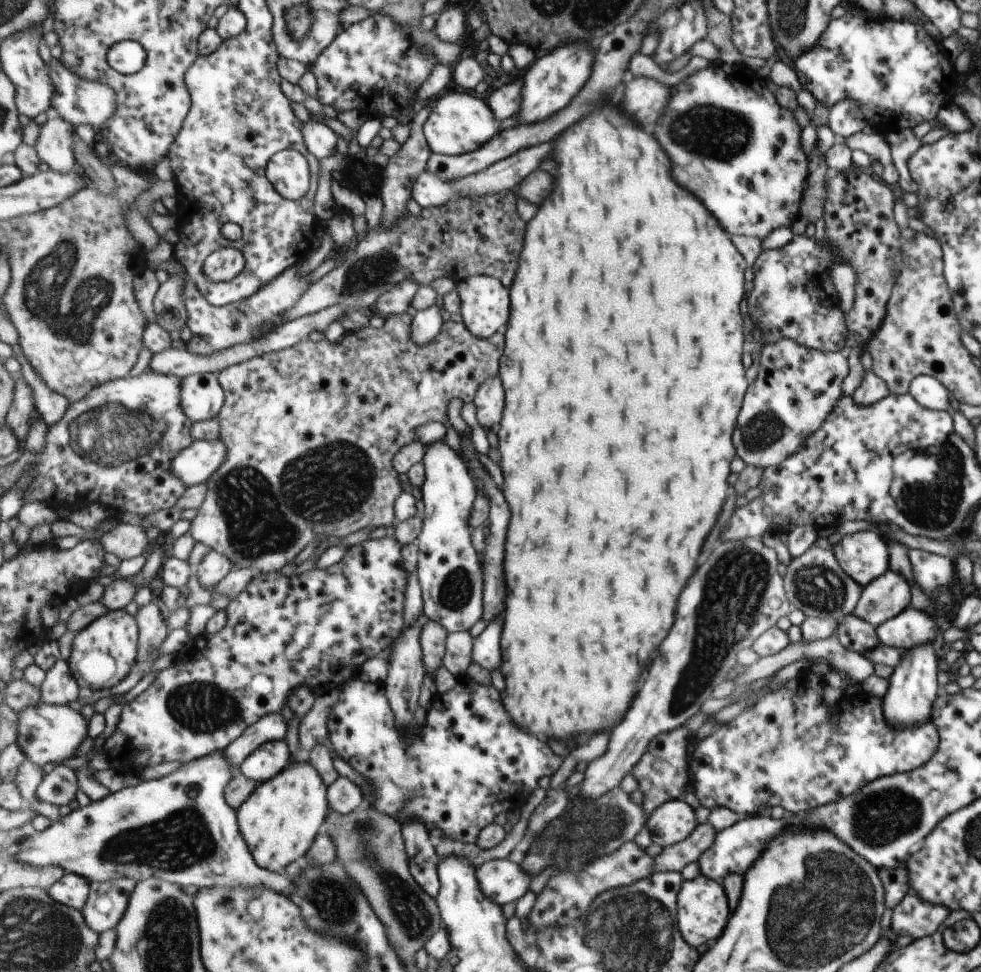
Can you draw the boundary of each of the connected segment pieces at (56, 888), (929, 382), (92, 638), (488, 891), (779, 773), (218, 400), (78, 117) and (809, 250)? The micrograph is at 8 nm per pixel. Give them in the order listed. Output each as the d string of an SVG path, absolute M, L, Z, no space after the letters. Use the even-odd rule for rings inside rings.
M67 873L47 891L57 902L83 912L91 894L90 883L84 876Z
M917 376L908 386L908 393L922 407L936 411L947 411L950 408L946 388L932 376Z
M125 608L111 611L105 616L98 618L95 622L92 622L87 628L81 630L81 632L75 634L71 654L67 661L72 667L72 673L75 675L81 687L102 690L107 694L109 688L113 688L119 682L123 682L131 674L131 671L133 672L135 670L139 641L140 628L136 617L129 614Z
M511 858L493 859L477 868L476 873L484 893L501 906L517 902L531 886L531 877L520 863L511 861Z
M820 669L801 673L778 689L769 691L735 718L723 723L716 732L695 743L690 769L693 794L700 806L710 809L725 807L748 816L768 814L773 806L781 806L786 814L797 814L799 810L807 812L852 795L859 786L867 785L875 778L916 769L935 753L939 735L931 719L913 729L894 731L884 721L880 699L858 693L855 696L843 695L833 706L827 706L822 699L823 687ZM835 713L838 713L839 723L831 726L829 718Z
M197 373L182 379L184 411L193 422L217 419L225 401L217 374Z
M52 60L49 68L50 76L56 86L53 106L56 112L62 116L62 119L68 120L75 126L90 124L96 132L100 132L117 110L116 92L113 88L107 84L80 77L60 60Z
M805 234L790 235L790 237L791 238L787 238L785 243L779 248L762 250L753 261L751 265L753 288L747 297L747 302L749 302L749 304L747 304L747 314L749 314L749 318L752 322L759 327L763 344L774 343L780 339L791 339L797 344L800 344L801 348L805 349L815 349L821 352L844 351L844 338L848 333L848 326L845 322L846 314L843 314L841 308L839 308L839 294L837 294L837 290L835 290L835 286L833 286L833 280L831 280L831 270L833 270L833 266L837 266L837 263L841 263L843 260L838 256L838 250L834 249L827 240L817 242L817 238L807 237Z

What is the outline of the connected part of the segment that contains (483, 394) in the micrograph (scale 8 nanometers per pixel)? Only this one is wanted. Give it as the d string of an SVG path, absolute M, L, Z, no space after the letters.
M500 376L488 378L480 386L474 406L477 408L478 422L486 432L495 424L500 424L506 407L506 390Z

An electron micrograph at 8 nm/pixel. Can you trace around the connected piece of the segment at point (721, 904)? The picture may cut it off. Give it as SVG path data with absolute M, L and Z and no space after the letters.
M700 874L691 880L684 880L680 889L681 898L677 898L677 902L681 902L681 906L677 906L677 926L681 926L682 938L694 949L705 943L711 944L720 936L732 916L722 883Z

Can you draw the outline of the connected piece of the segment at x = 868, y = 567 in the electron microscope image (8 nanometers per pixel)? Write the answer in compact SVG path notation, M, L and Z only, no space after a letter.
M871 530L846 534L831 551L839 565L862 587L891 567L884 539Z

